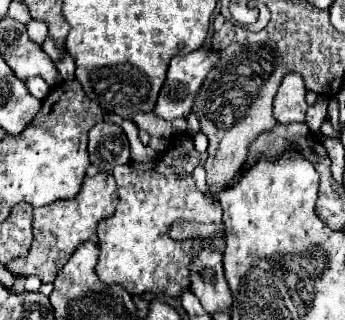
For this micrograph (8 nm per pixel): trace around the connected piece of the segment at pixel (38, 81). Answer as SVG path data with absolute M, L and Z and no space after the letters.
M32 78L32 80L26 80L28 84L28 90L32 92L32 96L36 96L38 100L44 100L44 96L48 94L50 86L46 82L42 82L42 78Z

